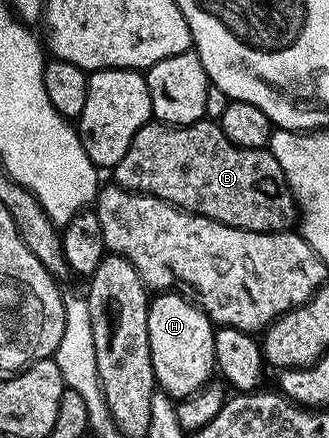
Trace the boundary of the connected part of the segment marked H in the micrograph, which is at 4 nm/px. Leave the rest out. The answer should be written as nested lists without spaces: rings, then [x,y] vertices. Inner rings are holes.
[[[177,292],[158,293],[149,303],[147,316],[153,377],[156,385],[174,400],[189,398],[199,392],[215,374],[214,323],[200,306],[185,298],[180,298]]]

